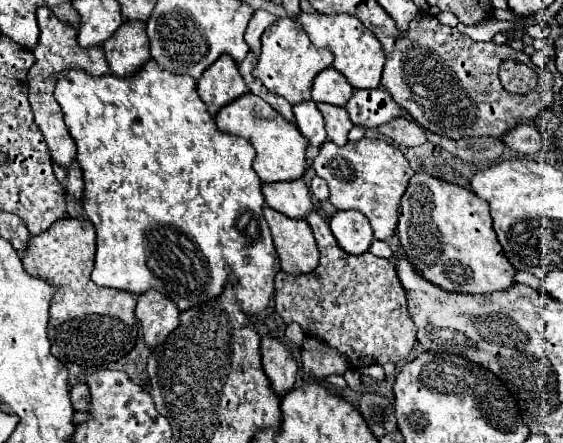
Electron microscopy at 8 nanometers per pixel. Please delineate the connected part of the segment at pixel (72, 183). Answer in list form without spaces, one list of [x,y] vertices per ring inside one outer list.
[[[54,162],[54,174],[58,180],[62,180],[62,186],[66,188],[66,192],[80,200],[82,198],[82,192],[84,192],[84,184],[82,184],[82,172],[80,172],[80,166],[78,162],[70,162],[68,166],[60,166]]]

